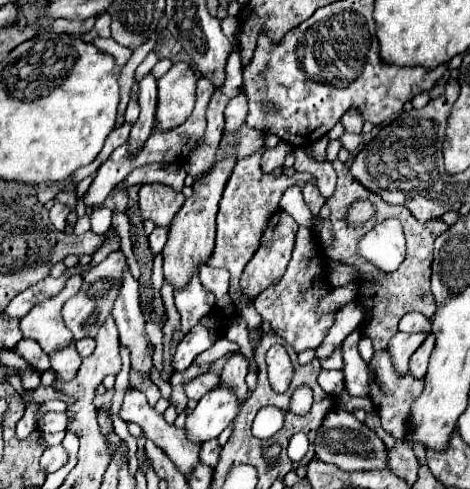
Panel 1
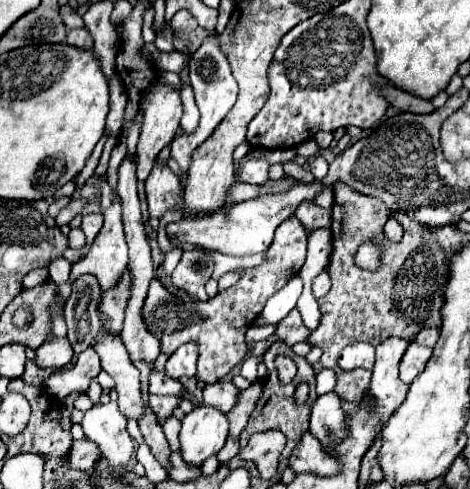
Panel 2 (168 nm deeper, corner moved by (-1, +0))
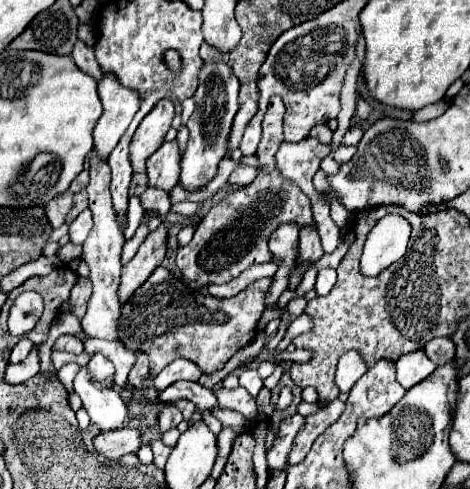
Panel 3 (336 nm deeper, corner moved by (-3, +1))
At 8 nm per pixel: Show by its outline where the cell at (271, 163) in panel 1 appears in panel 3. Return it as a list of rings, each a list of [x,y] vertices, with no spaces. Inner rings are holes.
[[[240,165],[232,171],[232,175],[228,177],[228,183],[232,185],[248,185],[256,179],[256,173],[258,169],[256,167],[248,167],[248,165]]]

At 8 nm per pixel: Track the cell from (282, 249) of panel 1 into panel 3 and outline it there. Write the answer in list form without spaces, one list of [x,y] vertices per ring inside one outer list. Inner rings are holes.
[[[158,267],[130,301],[122,305],[118,337],[128,349],[148,353],[150,373],[160,373],[170,361],[184,357],[210,375],[220,371],[240,347],[256,337],[256,323],[266,307],[264,297],[272,281],[274,277],[266,277],[234,297],[216,299],[182,283],[168,269]]]

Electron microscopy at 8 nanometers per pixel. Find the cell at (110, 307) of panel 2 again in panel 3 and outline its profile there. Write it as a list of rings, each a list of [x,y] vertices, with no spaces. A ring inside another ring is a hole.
[[[162,223],[156,231],[152,231],[144,243],[138,247],[138,253],[122,265],[120,275],[120,287],[118,287],[118,299],[120,303],[128,301],[132,293],[152,275],[152,271],[162,263],[166,255],[166,225]]]

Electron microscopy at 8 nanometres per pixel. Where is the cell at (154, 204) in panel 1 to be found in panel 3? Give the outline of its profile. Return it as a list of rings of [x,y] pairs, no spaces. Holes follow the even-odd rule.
[[[176,141],[164,143],[150,159],[148,159],[148,185],[172,191],[180,177],[180,151]]]

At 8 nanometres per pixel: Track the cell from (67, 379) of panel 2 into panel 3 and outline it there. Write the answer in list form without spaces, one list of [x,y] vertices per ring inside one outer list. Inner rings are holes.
[[[94,353],[86,367],[92,373],[92,379],[96,379],[100,383],[108,383],[114,377],[114,365],[102,353]]]

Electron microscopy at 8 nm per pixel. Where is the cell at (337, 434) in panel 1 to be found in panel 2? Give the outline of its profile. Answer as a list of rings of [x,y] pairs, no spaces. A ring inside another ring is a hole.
[[[334,392],[318,396],[310,410],[310,432],[322,442],[334,442],[342,434],[342,414],[340,398]]]

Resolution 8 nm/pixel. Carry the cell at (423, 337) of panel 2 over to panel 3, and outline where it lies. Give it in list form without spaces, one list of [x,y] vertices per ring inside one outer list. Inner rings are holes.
[[[434,337],[432,341],[428,341],[424,351],[436,365],[448,363],[454,359],[454,343],[448,337]]]

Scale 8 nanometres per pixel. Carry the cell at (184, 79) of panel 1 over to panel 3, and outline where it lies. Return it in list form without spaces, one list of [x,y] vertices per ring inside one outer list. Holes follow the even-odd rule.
[[[160,99],[154,109],[138,125],[130,143],[130,161],[136,171],[130,183],[130,195],[142,195],[148,187],[146,161],[164,143],[168,129],[172,127],[174,105],[170,99]]]

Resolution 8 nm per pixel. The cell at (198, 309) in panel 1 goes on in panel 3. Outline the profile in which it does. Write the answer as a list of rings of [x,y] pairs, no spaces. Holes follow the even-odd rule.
[[[280,97],[270,99],[270,107],[264,115],[264,135],[258,147],[258,161],[266,167],[266,173],[258,173],[256,181],[228,193],[220,203],[216,203],[198,225],[192,241],[178,249],[176,265],[180,273],[196,281],[200,287],[208,283],[228,283],[232,277],[238,277],[246,267],[254,263],[272,261],[272,253],[268,251],[268,235],[278,223],[296,221],[300,227],[312,223],[312,209],[308,197],[290,181],[280,177],[280,171],[274,165],[274,155],[282,143],[282,117],[284,103]]]

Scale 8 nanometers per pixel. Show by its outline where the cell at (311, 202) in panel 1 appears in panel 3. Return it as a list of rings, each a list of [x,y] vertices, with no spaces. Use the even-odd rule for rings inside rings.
[[[312,223],[308,229],[300,231],[300,255],[298,261],[316,261],[324,255],[320,237],[318,237],[318,227]]]

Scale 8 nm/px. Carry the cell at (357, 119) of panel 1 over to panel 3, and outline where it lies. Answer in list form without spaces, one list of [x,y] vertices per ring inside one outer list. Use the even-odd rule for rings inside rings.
[[[340,146],[333,154],[333,158],[340,164],[346,163],[357,151],[356,146]]]

